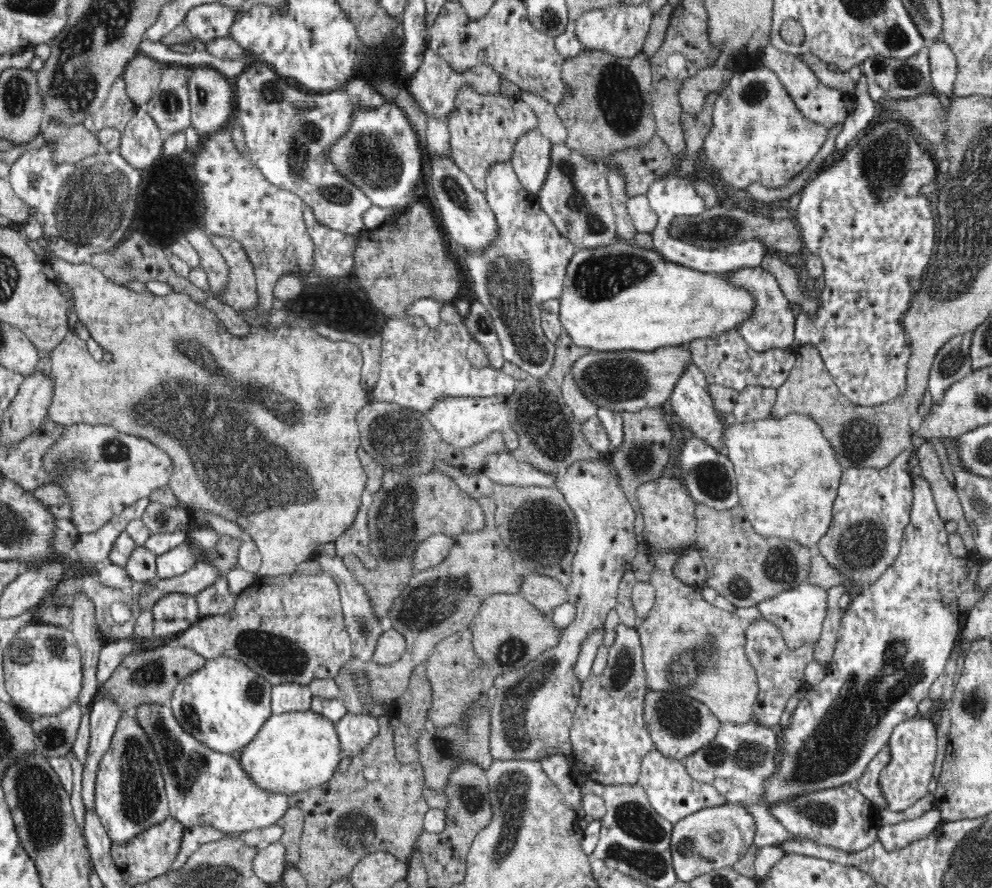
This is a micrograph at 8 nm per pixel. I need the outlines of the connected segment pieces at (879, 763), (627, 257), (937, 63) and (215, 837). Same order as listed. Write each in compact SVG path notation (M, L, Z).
M884 746L880 752L876 753L876 756L872 757L863 775L857 778L853 784L860 794L864 795L868 800L877 803L881 808L887 808L887 806L885 806L885 800L881 793L883 790L880 788L879 774L889 762L890 748Z
M620 240L596 248L576 249L574 256L569 260L567 266L567 273L563 282L562 296L560 296L559 303L559 319L563 330L570 335L570 339L578 346L598 352L614 352L621 350L650 352L656 350L656 348L686 346L687 343L692 340L698 338L712 338L712 336L718 336L718 334L722 334L722 332L726 332L726 330L738 331L738 324L742 324L742 322L752 314L752 310L754 310L754 306L756 306L754 295L752 295L748 289L730 283L728 274L692 270L691 268L670 262L654 248L646 249L634 244L634 241Z
M941 38L926 46L929 52L932 91L948 100L957 96L952 93L956 82L957 61L950 48Z
M187 827L181 840L181 846L178 852L178 856L176 857L176 860L174 860L173 870L182 869L182 866L186 864L186 860L190 858L190 854L192 854L192 852L196 852L196 850L198 850L198 848L200 848L202 844L222 840L224 836L229 835L232 835L232 837L241 838L242 834L243 833L224 834L224 832L214 827Z

